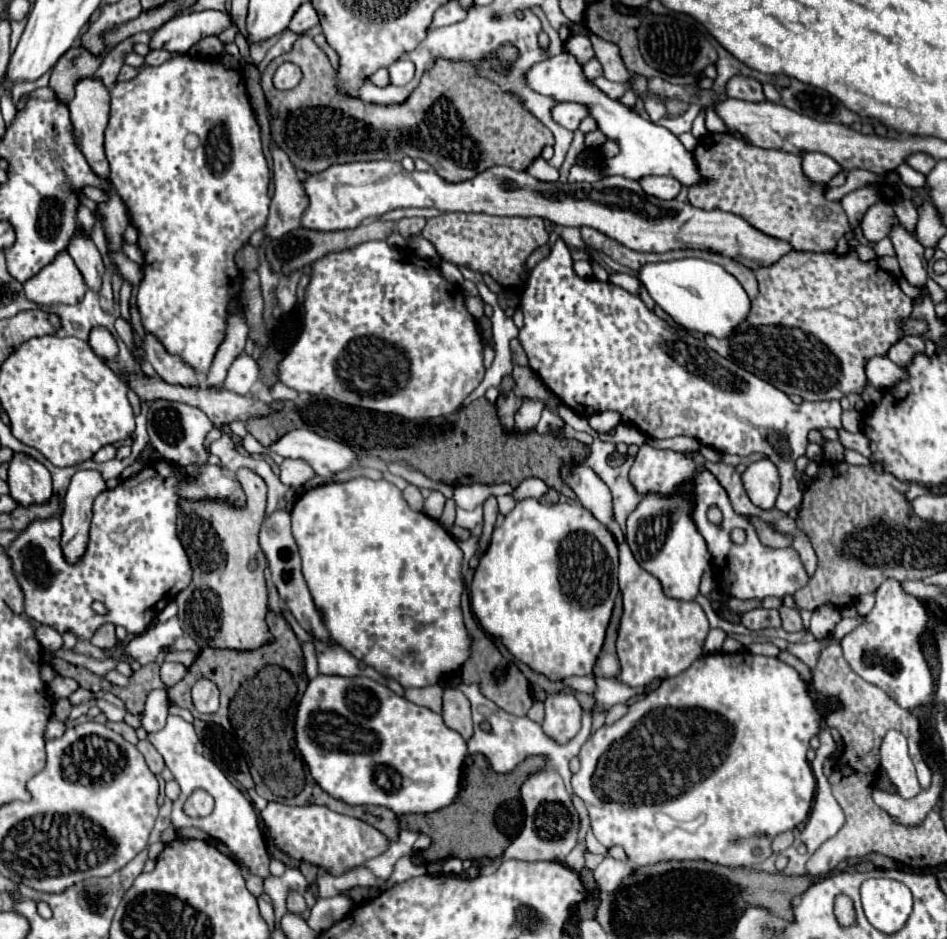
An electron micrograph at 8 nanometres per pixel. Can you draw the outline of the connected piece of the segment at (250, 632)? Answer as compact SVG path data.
M241 468L237 470L235 478L243 486L247 494L245 508L233 508L223 500L217 502L181 502L179 516L177 516L177 532L179 538L189 554L193 566L193 580L191 584L177 594L179 606L179 622L183 632L195 640L197 648L203 650L205 646L213 648L231 648L231 650L257 650L257 646L265 646L271 642L273 636L269 634L265 614L269 610L267 604L267 586L263 570L267 566L265 554L259 546L259 528L265 518L265 504L267 504L267 486L261 476L255 472Z

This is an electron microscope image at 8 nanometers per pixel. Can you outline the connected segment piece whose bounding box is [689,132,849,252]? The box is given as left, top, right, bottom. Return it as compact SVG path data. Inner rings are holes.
M727 132L707 134L695 148L695 160L701 174L709 178L707 184L689 188L689 202L703 210L725 210L745 218L761 232L787 240L795 250L833 252L841 236L847 234L847 216L839 202L827 202L821 188L801 178L799 156L779 150L765 150L753 146L745 138L735 138ZM739 160L739 164L735 164ZM825 204L831 208L829 220L817 220L813 208Z

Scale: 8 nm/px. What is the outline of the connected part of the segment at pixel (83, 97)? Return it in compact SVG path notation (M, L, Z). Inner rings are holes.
M85 78L77 84L77 94L75 98L67 104L71 112L71 122L73 122L73 132L75 132L75 142L81 154L85 154L91 170L109 182L109 162L105 158L103 150L103 138L105 138L105 126L109 124L109 92L103 86L101 80Z

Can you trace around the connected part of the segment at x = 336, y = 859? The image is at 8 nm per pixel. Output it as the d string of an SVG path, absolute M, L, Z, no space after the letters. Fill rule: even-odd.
M269 802L265 810L261 810L261 820L281 852L293 860L321 866L329 874L345 874L345 870L353 870L389 848L389 838L377 828L359 818L337 814L327 806L287 806Z

